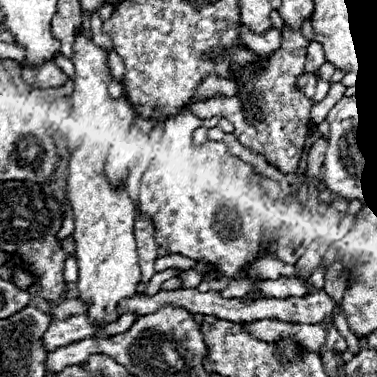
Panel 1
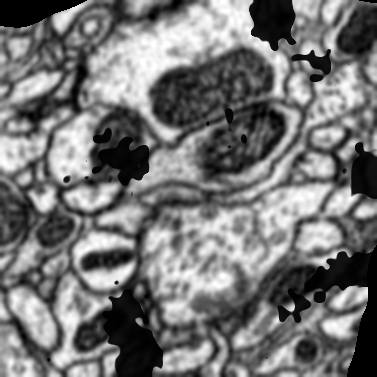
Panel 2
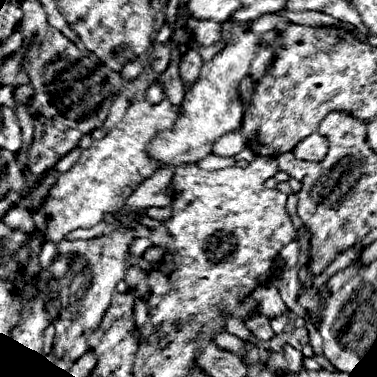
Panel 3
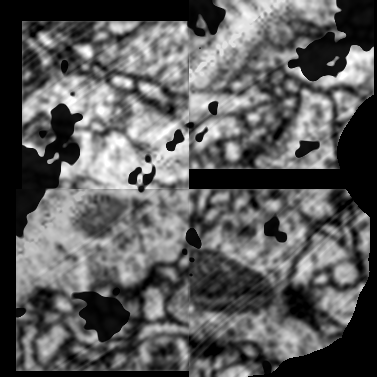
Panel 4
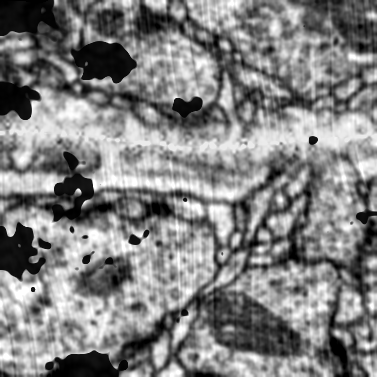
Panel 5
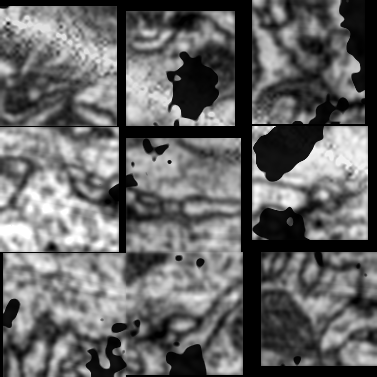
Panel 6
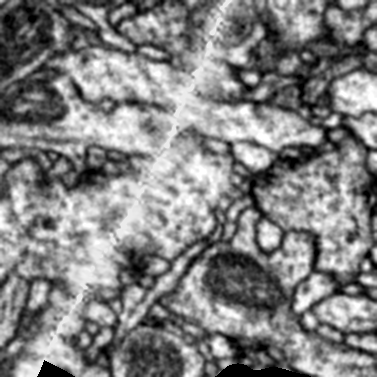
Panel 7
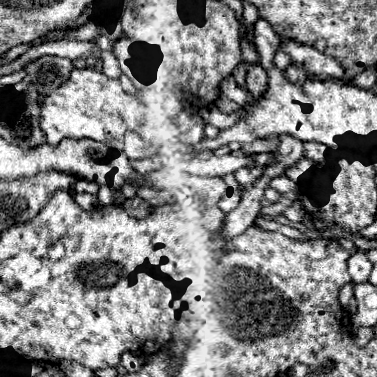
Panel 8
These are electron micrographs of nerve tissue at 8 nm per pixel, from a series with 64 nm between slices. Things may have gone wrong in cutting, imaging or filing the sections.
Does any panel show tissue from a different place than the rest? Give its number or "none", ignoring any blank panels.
2

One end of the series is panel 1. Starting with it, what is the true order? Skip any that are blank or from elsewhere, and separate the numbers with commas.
1, 3, 7, 6, 4, 5, 8

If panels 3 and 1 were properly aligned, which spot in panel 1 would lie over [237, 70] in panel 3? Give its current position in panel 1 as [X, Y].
[100, 83]

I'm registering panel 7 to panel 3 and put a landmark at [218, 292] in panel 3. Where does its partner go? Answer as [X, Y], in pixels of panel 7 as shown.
[85, 239]

